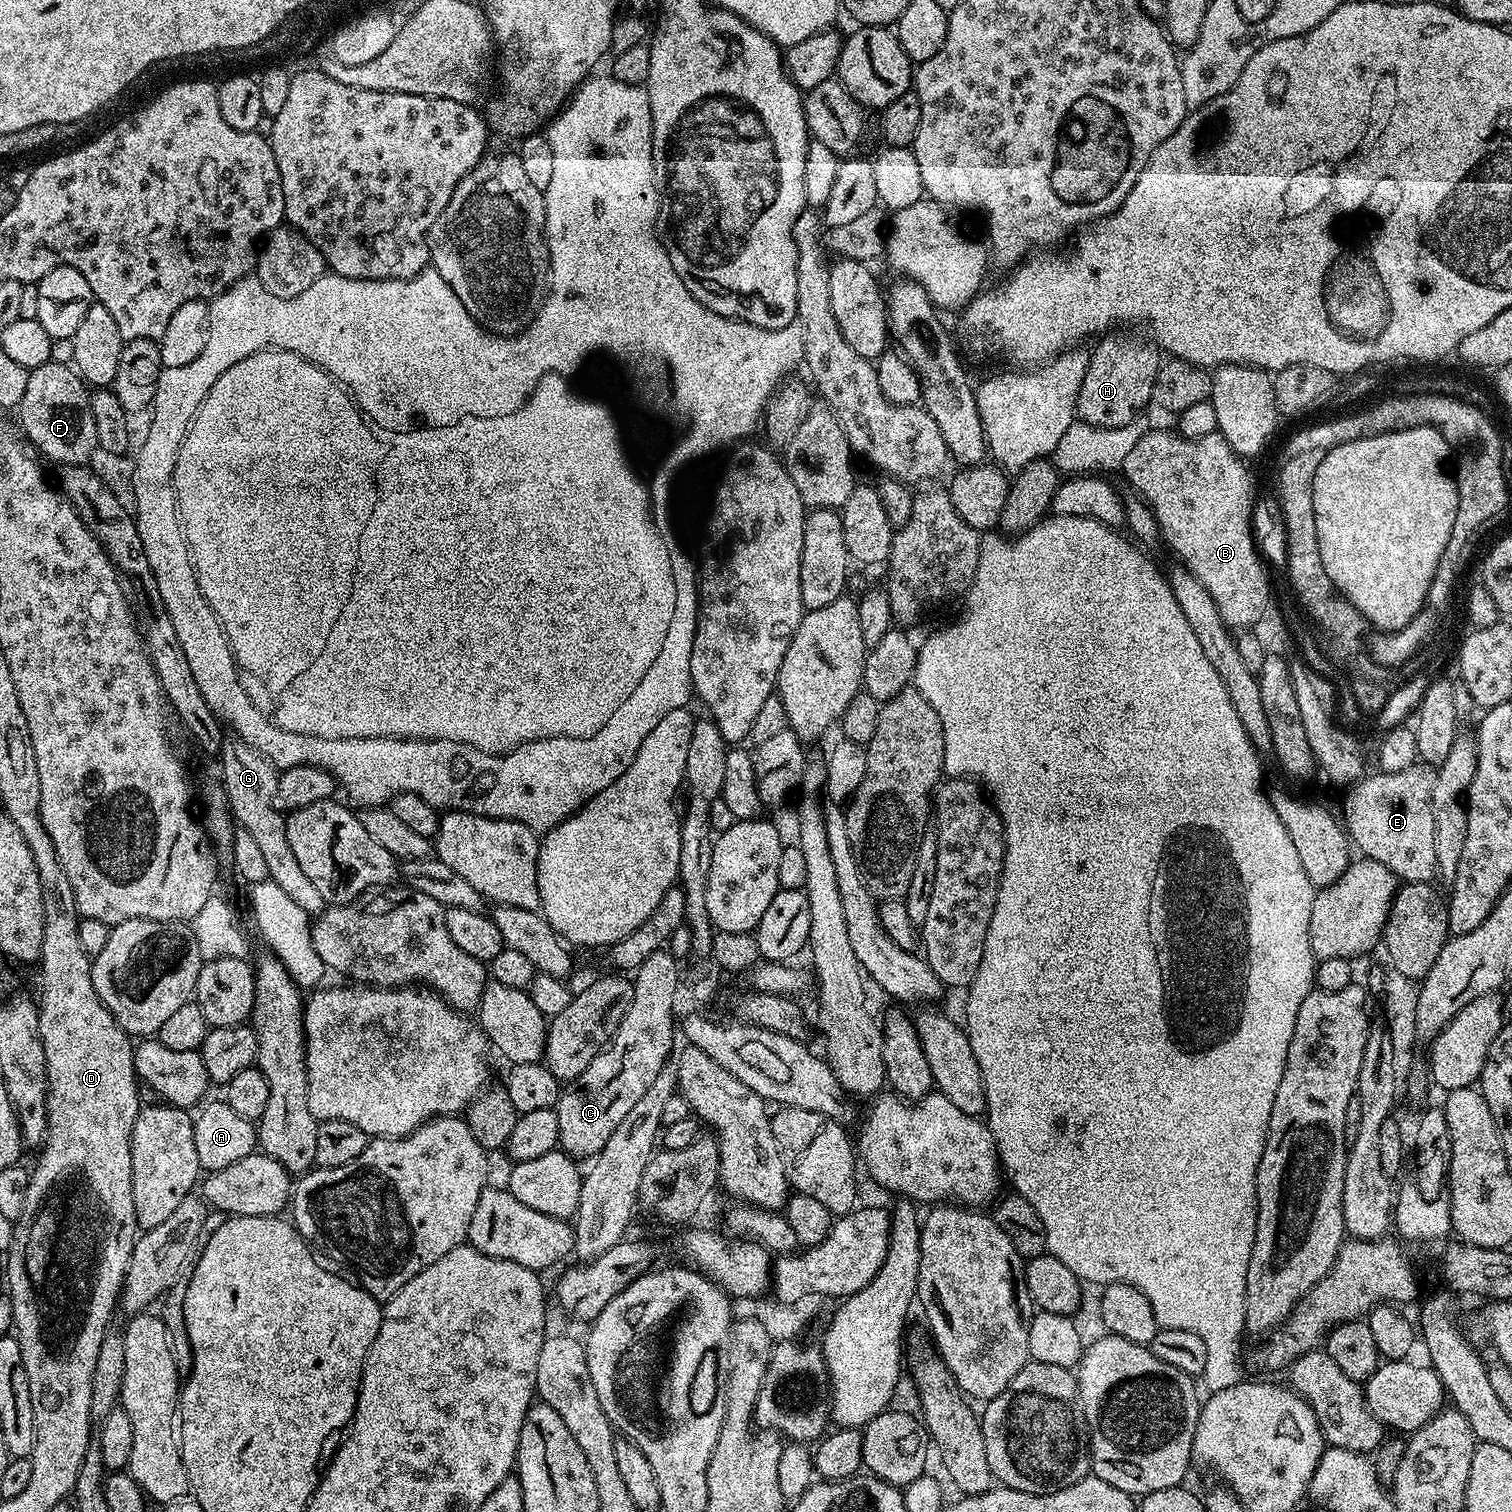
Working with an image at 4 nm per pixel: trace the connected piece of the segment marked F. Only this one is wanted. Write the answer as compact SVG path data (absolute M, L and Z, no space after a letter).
M49 362L29 371L28 381L26 382L26 394L22 394L22 402L18 409L21 424L19 424L19 427L22 429L22 432L22 427L24 427L25 433L23 432L23 435L26 437L27 443L45 461L47 461L46 459L53 460L56 466L88 464L91 461L91 456L97 455L98 452L90 388L89 385L80 379L80 374L75 367L69 366L67 363L65 363L66 365L56 363Z

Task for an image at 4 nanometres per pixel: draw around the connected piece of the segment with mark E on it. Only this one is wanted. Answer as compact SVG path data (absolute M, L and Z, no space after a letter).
M1417 762L1411 764L1406 770L1398 770L1397 772L1381 772L1379 770L1373 771L1374 774L1365 775L1363 778L1351 785L1348 797L1344 800L1344 816L1342 815L1343 823L1346 825L1346 831L1350 837L1351 843L1356 844L1361 848L1363 855L1367 859L1374 862L1382 862L1382 866L1386 866L1393 874L1401 881L1409 884L1422 884L1431 881L1436 876L1436 859L1434 858L1434 814L1432 813L1432 789L1431 785L1436 782L1436 768L1433 765Z

